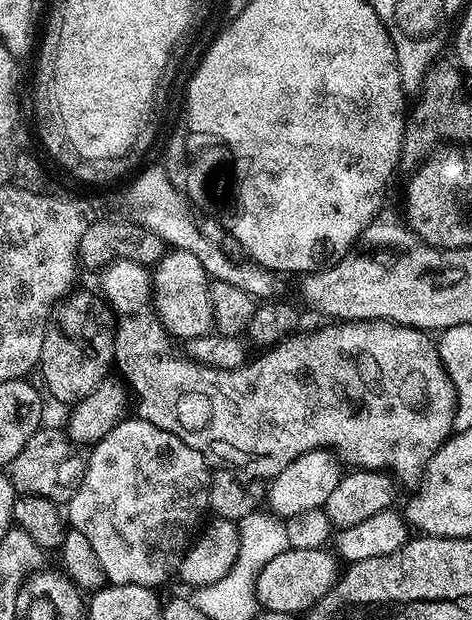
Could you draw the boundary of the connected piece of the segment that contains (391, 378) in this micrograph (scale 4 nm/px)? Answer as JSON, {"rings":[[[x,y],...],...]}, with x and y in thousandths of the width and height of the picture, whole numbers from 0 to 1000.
{"rings":[[[246,421],[239,427],[227,429],[227,432],[222,432],[218,439],[210,442],[210,447],[210,471],[218,476],[229,492],[235,494],[237,503],[242,506],[242,529],[246,534],[246,568],[242,571],[242,576],[248,584],[263,582],[263,595],[267,600],[271,600],[273,611],[280,613],[280,621],[275,619],[275,624],[278,629],[284,632],[286,645],[288,640],[292,645],[297,645],[290,653],[286,648],[286,665],[294,668],[294,671],[303,674],[303,677],[326,682],[326,689],[343,689],[352,695],[360,695],[369,702],[377,702],[377,708],[386,708],[386,715],[394,715],[403,721],[411,721],[417,727],[422,727],[422,731],[430,731],[434,739],[447,740],[451,745],[456,745],[453,742],[466,744],[458,747],[464,747],[468,752],[475,753],[498,753],[502,758],[517,756],[519,765],[515,763],[515,768],[519,771],[574,773],[578,769],[587,769],[597,760],[597,753],[606,753],[614,747],[623,747],[623,740],[631,740],[631,734],[648,734],[650,731],[655,731],[657,727],[665,727],[667,724],[691,724],[710,732],[710,735],[718,739],[718,742],[727,745],[731,752],[744,753],[748,758],[775,756],[782,760],[811,760],[837,771],[837,774],[845,777],[845,781],[850,776],[850,779],[856,782],[873,782],[871,785],[881,785],[892,781],[894,771],[898,768],[898,758],[911,747],[911,740],[922,734],[922,731],[926,731],[926,727],[932,726],[943,711],[947,711],[962,697],[962,687],[966,684],[966,626],[958,623],[958,613],[953,611],[953,605],[945,598],[945,592],[941,590],[941,587],[936,585],[936,579],[932,577],[930,555],[926,555],[926,552],[917,548],[917,545],[913,550],[913,547],[907,545],[913,542],[909,542],[909,539],[896,531],[879,531],[877,527],[869,527],[867,524],[845,524],[843,521],[835,521],[833,518],[712,518],[710,521],[686,521],[695,524],[682,526],[680,531],[665,532],[663,537],[644,537],[646,534],[636,534],[617,544],[608,544],[606,548],[593,552],[591,556],[578,556],[566,566],[553,568],[559,571],[555,571],[553,576],[544,579],[544,582],[528,581],[523,585],[511,589],[506,595],[489,595],[487,598],[470,598],[468,595],[434,595],[430,589],[422,589],[419,584],[400,579],[396,574],[383,573],[383,576],[362,576],[360,571],[347,569],[354,566],[360,550],[350,539],[343,521],[331,511],[331,500],[322,497],[320,442],[316,440],[316,435],[307,432],[307,429],[284,424],[282,421]]]}

